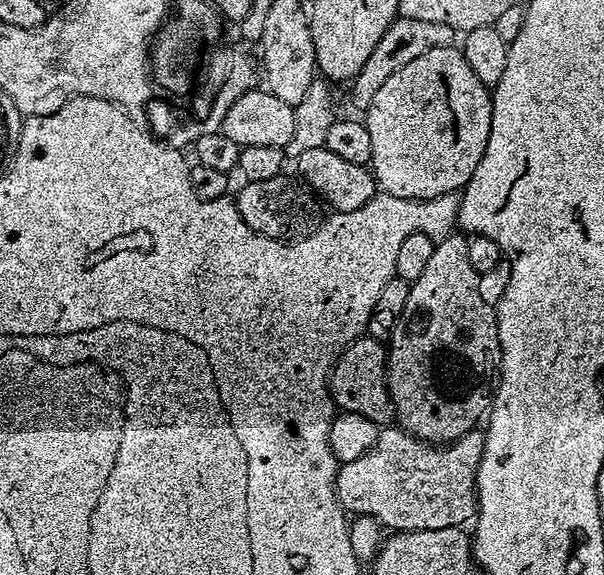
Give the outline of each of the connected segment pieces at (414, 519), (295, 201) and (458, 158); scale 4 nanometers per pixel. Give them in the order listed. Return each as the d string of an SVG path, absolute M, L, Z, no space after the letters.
M399 426L383 429L376 445L362 458L340 464L336 474L336 497L345 513L369 516L393 533L442 530L463 525L476 514L476 471L484 453L484 432L473 430L447 446L425 444Z
M288 174L266 178L266 182L249 180L241 183L240 193L234 196L242 222L260 236L271 240L295 242L313 236L322 223L321 201L299 179L291 180Z
M459 47L435 48L386 78L366 110L366 123L372 147L370 171L383 195L433 200L447 192L459 193L482 162L490 138L490 88L470 70Z

